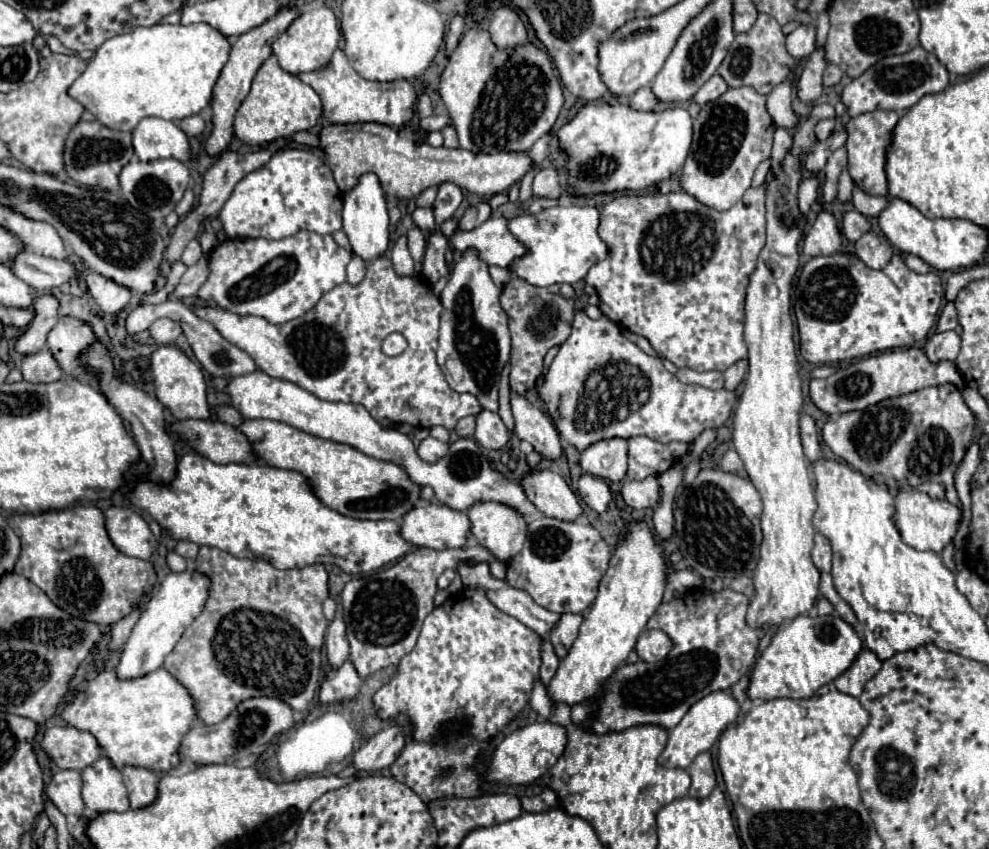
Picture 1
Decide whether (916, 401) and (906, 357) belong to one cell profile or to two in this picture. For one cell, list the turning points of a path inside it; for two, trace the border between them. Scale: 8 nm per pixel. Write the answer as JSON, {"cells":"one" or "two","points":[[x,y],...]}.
{"cells":"two","points":[[838,415],[852,412],[853,410],[864,410],[883,400],[898,398],[923,388],[954,384],[961,390]]}

